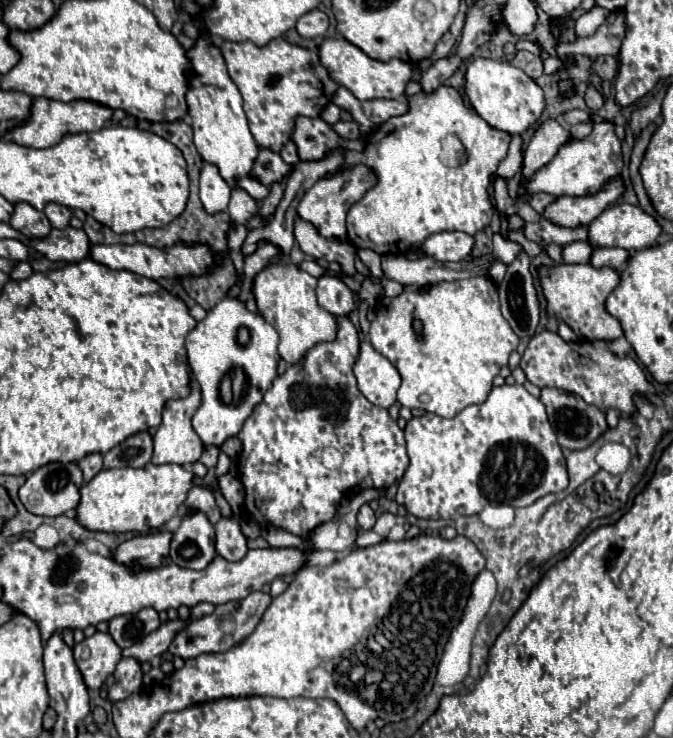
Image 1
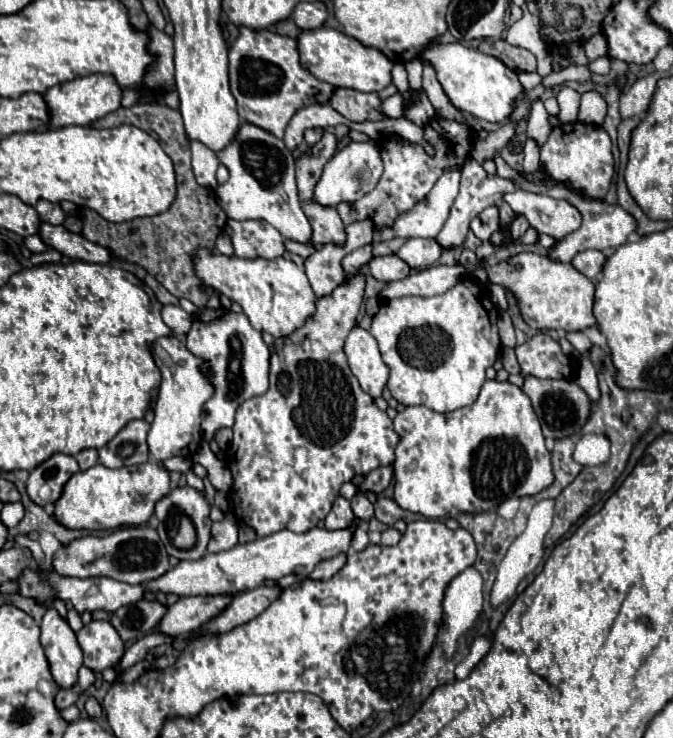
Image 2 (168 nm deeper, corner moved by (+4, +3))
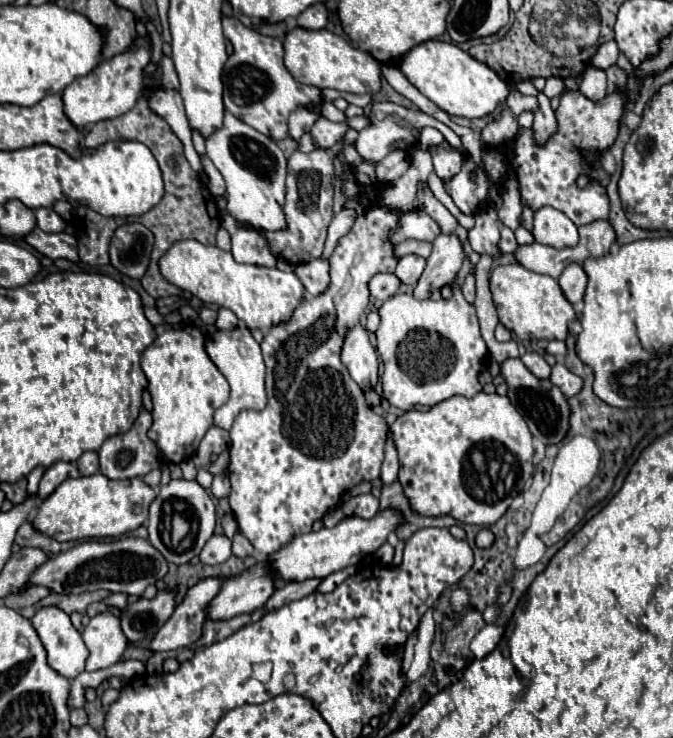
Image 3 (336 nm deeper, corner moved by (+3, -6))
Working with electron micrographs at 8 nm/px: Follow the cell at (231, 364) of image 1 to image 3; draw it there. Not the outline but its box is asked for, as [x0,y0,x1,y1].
[207,327,267,431]

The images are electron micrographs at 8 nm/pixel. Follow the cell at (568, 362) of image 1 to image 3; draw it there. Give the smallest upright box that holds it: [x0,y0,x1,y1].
[521,353,551,379]

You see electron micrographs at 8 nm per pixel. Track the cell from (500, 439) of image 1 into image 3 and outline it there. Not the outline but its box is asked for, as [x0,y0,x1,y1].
[391,393,533,525]

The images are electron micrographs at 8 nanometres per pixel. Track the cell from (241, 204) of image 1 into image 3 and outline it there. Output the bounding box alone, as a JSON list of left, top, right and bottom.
[205,111,287,231]

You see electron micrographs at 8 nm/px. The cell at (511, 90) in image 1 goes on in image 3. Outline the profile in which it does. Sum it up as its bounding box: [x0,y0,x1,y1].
[397,39,505,119]

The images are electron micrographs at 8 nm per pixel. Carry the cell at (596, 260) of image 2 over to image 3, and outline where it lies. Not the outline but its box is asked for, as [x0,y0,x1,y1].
[557,263,587,315]

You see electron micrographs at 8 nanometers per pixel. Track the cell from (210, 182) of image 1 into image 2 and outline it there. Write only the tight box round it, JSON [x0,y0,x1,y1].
[192,142,218,190]

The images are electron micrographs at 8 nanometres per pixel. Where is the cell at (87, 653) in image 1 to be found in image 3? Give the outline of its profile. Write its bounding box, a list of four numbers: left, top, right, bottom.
[83,611,127,671]

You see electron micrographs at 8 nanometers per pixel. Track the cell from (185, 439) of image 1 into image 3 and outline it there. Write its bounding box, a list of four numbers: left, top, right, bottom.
[141,323,229,463]

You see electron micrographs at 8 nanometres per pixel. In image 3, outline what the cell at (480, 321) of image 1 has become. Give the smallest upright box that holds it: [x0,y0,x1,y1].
[375,291,487,411]

